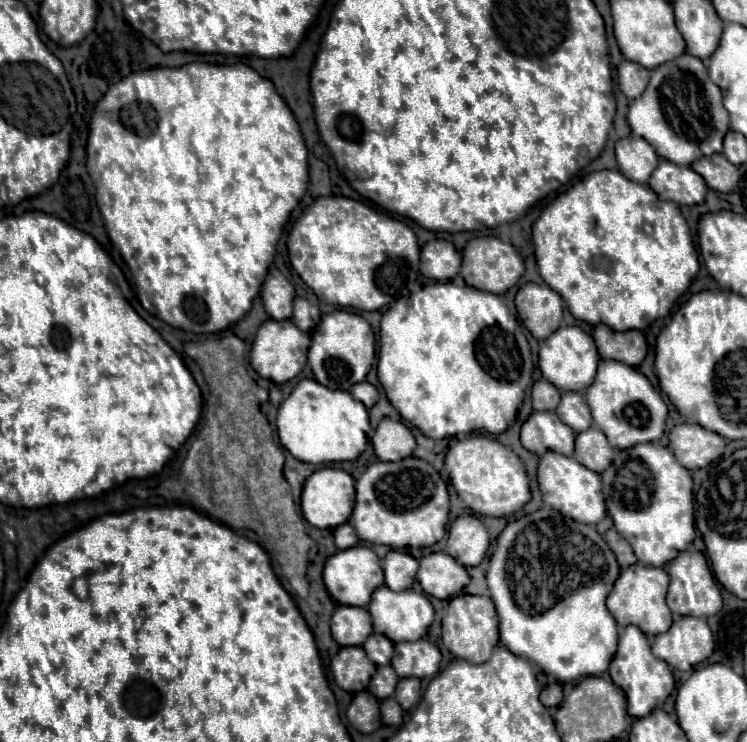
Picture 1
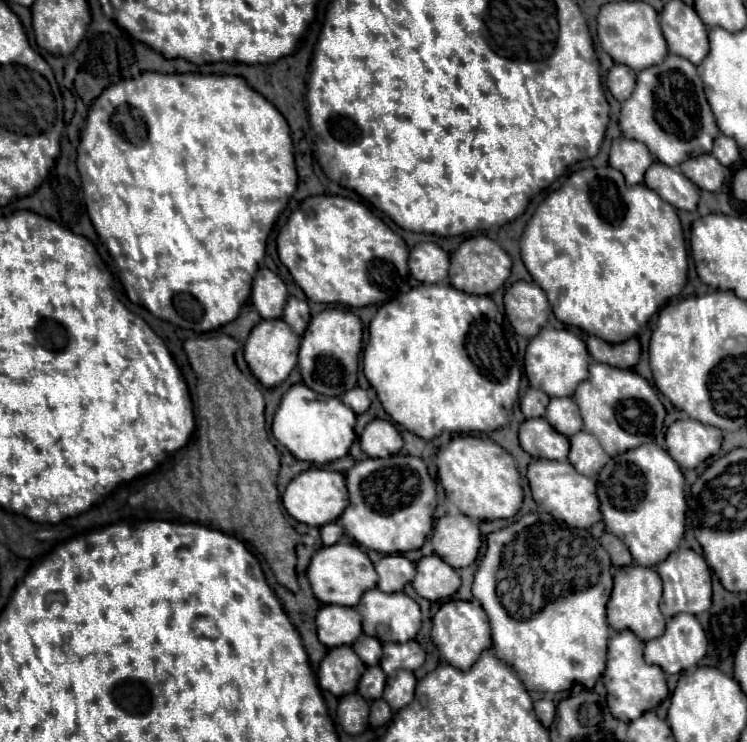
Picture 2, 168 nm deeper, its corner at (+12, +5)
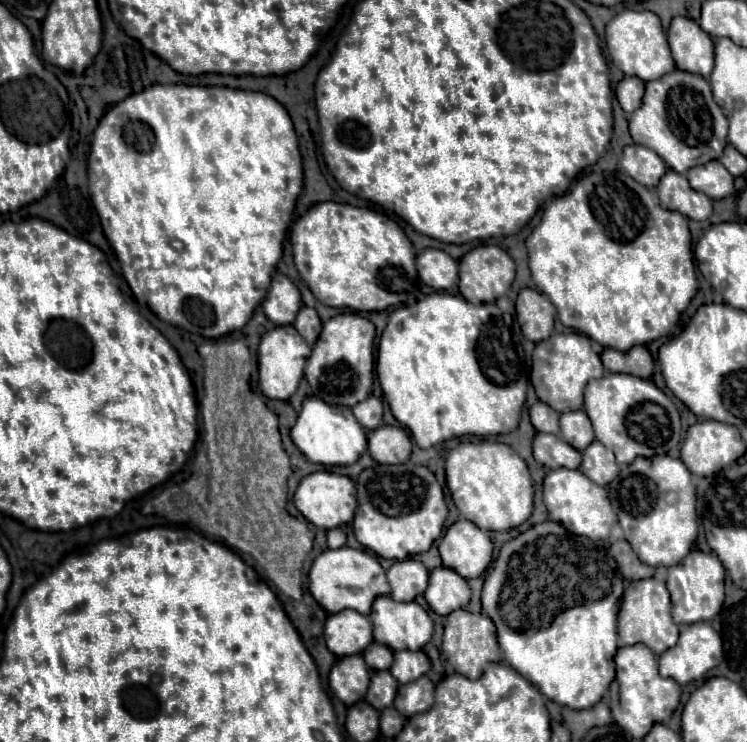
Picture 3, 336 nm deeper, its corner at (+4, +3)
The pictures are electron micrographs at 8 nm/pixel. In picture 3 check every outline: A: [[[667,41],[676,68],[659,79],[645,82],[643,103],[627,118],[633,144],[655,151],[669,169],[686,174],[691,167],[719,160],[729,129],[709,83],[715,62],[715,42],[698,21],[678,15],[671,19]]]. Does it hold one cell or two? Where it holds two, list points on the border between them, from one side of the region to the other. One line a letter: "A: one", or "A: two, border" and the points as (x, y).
A: two, border (676, 68), (701, 74), (708, 80)

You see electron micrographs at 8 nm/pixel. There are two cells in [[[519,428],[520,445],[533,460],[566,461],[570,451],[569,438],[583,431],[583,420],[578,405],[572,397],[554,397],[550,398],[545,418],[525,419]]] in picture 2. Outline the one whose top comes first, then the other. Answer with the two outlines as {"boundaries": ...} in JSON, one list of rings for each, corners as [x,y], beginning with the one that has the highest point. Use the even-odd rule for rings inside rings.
{"boundaries":[[[[572,397],[550,398],[545,421],[564,437],[583,431],[583,420],[578,405]]],[[[545,418],[525,419],[519,425],[519,441],[522,449],[533,460],[548,459],[566,461],[569,457],[570,442],[568,437],[556,432]]]]}

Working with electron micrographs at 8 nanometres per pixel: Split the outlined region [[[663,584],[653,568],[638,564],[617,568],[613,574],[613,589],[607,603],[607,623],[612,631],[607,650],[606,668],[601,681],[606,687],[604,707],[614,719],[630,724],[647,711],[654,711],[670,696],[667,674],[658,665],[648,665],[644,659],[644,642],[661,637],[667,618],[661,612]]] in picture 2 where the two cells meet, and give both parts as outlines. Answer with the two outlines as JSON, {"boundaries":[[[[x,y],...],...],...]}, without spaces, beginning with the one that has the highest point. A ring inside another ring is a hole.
{"boundaries":[[[[638,564],[617,568],[613,574],[613,589],[607,603],[607,623],[612,633],[629,631],[642,642],[661,637],[666,630],[667,618],[661,612],[663,584],[653,568]]],[[[629,631],[610,635],[606,668],[601,681],[606,687],[604,707],[612,713],[614,719],[630,724],[647,711],[654,711],[664,699],[670,696],[666,683],[667,674],[658,665],[648,665],[644,659],[644,642]]]]}

